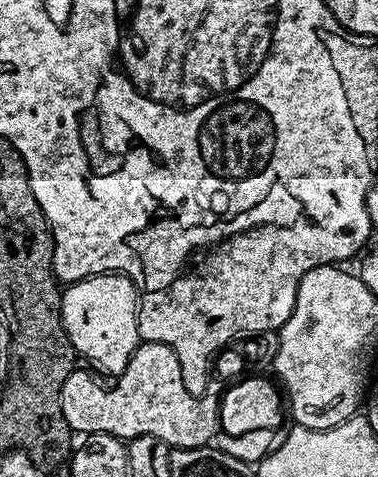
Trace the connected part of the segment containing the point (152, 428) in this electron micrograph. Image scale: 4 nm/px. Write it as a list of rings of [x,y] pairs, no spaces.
[[[138,343],[110,392],[101,392],[93,381],[94,373],[89,372],[75,370],[63,382],[63,418],[67,418],[67,426],[74,433],[102,432],[119,436],[126,442],[136,436],[154,436],[170,449],[204,448],[218,435],[218,397],[190,394],[187,386],[183,386],[179,358],[166,344]]]

